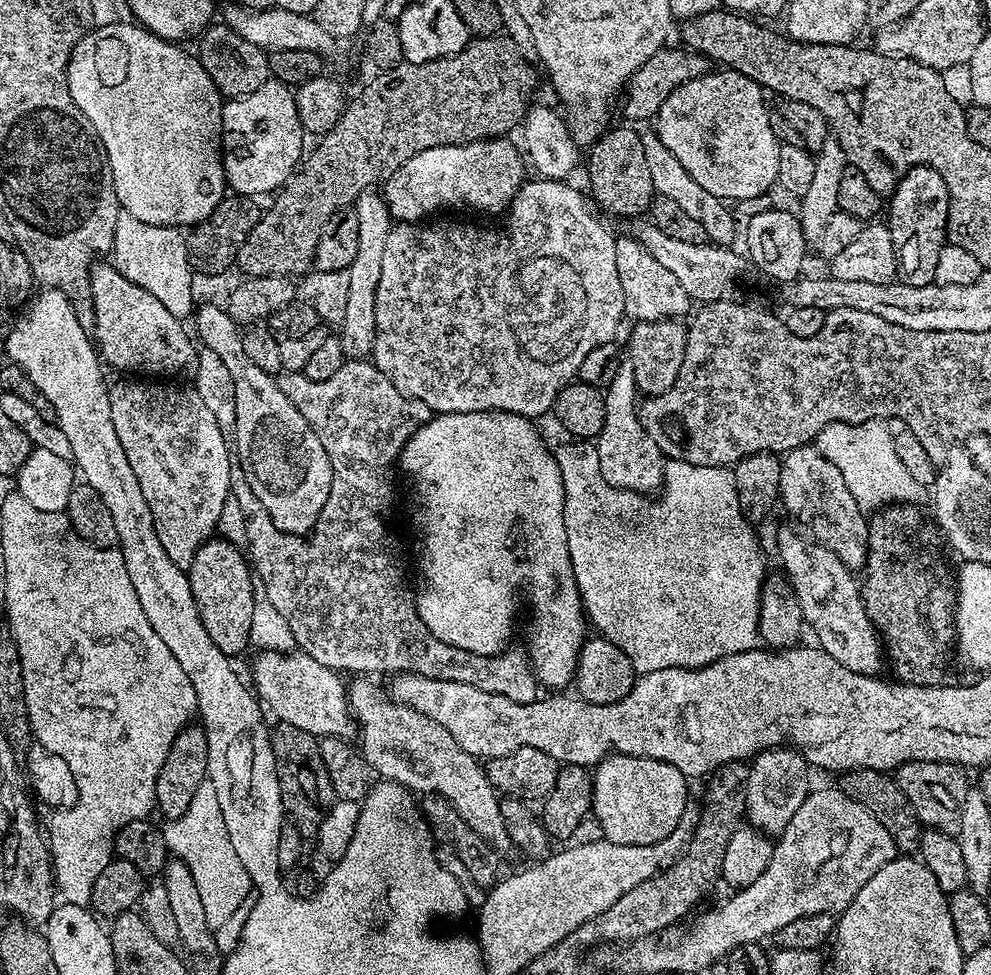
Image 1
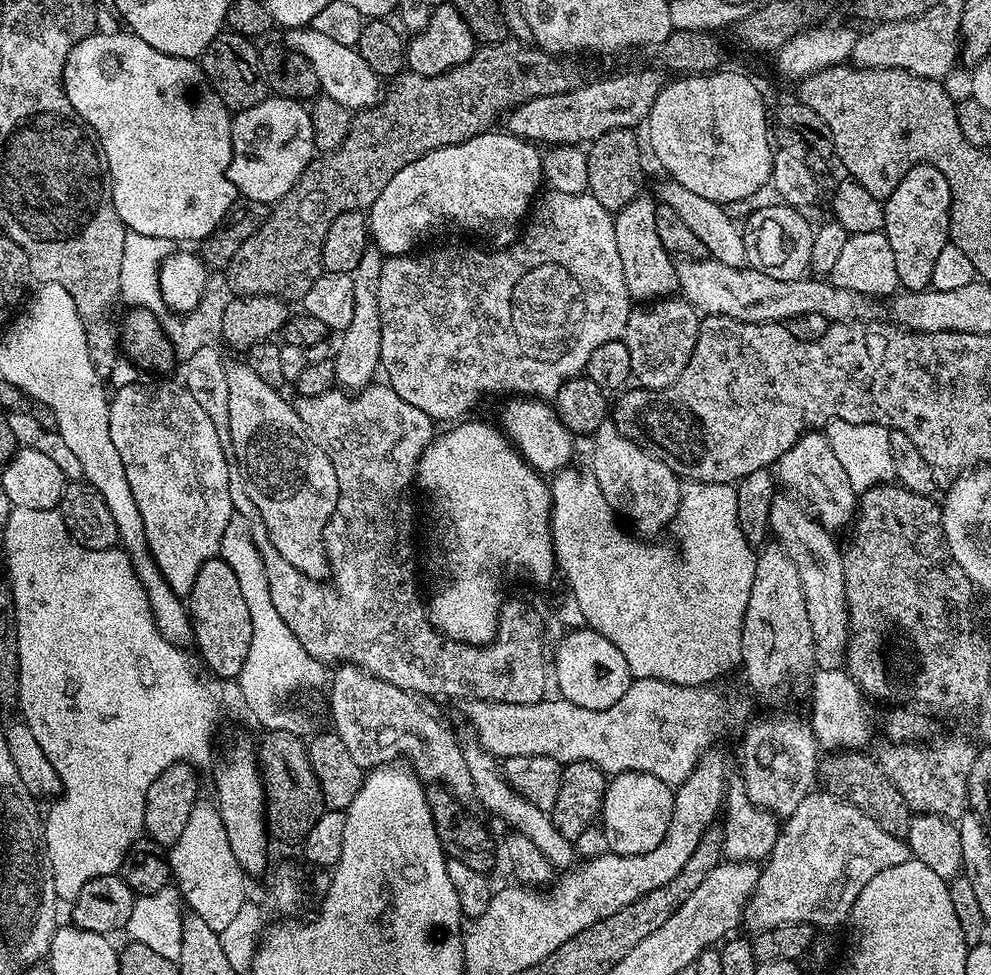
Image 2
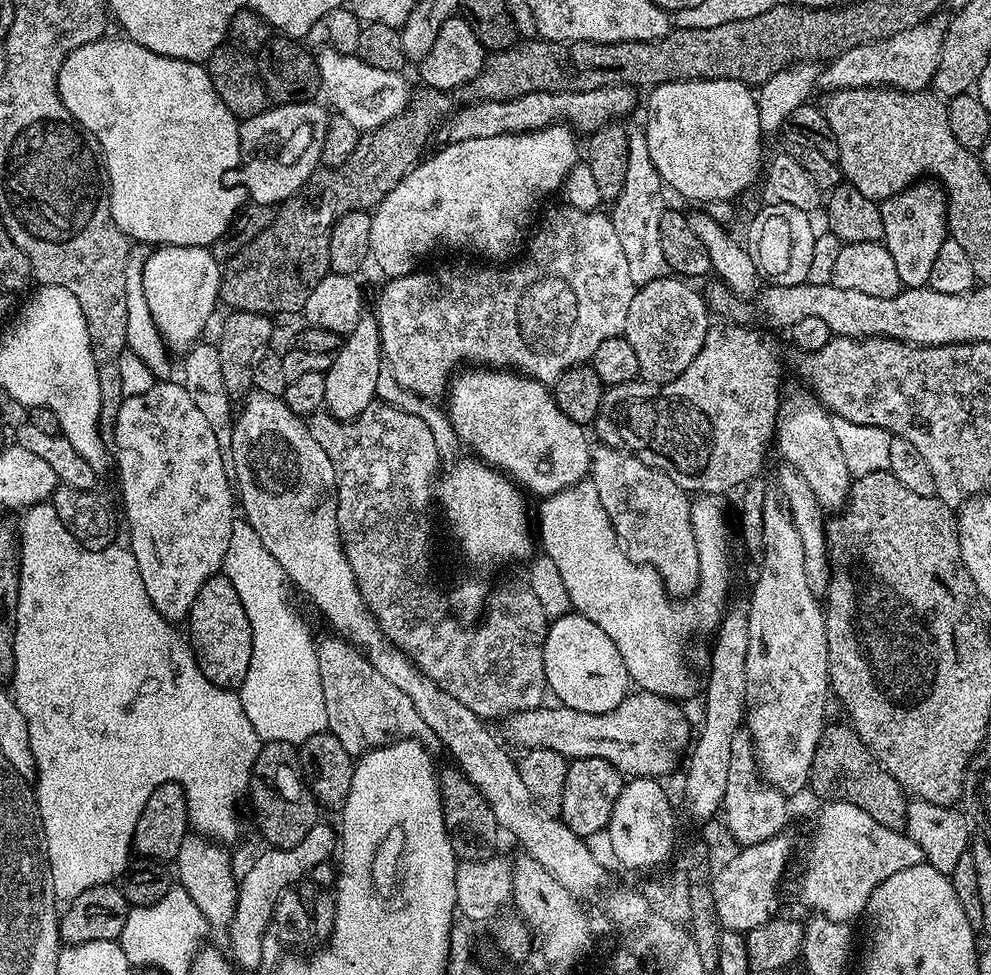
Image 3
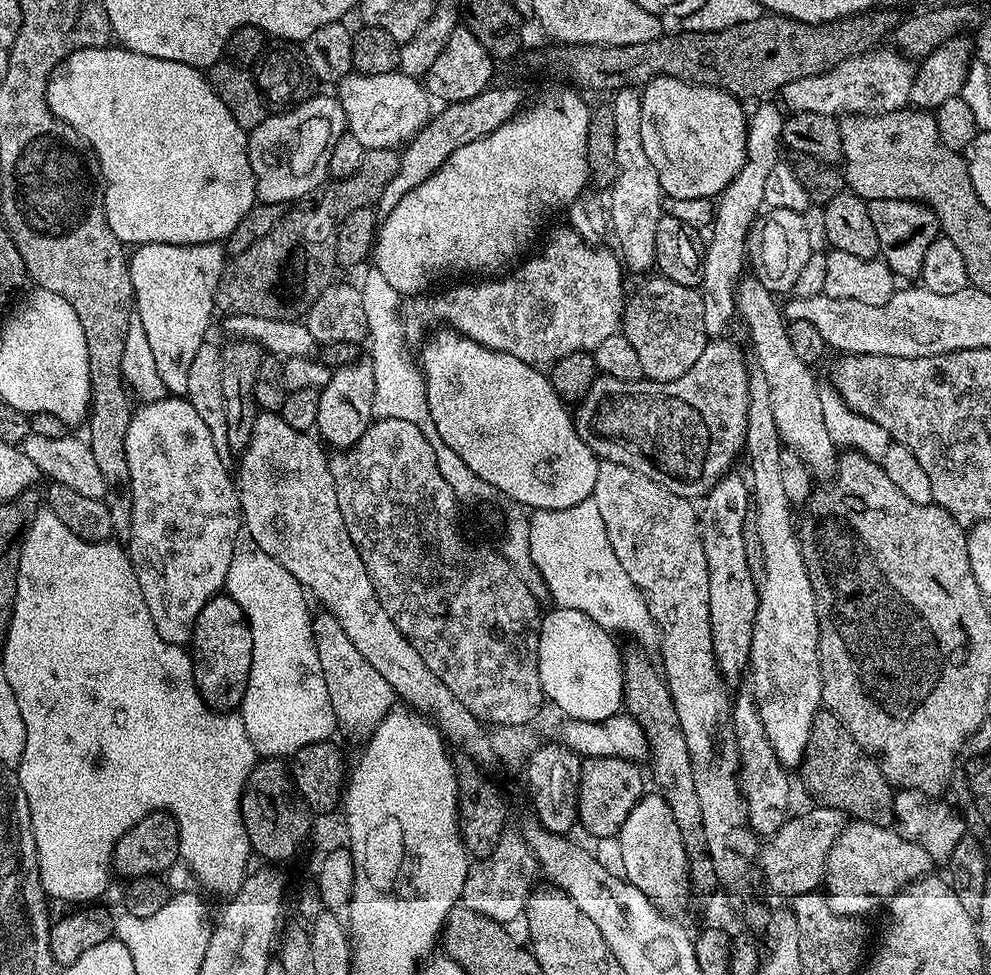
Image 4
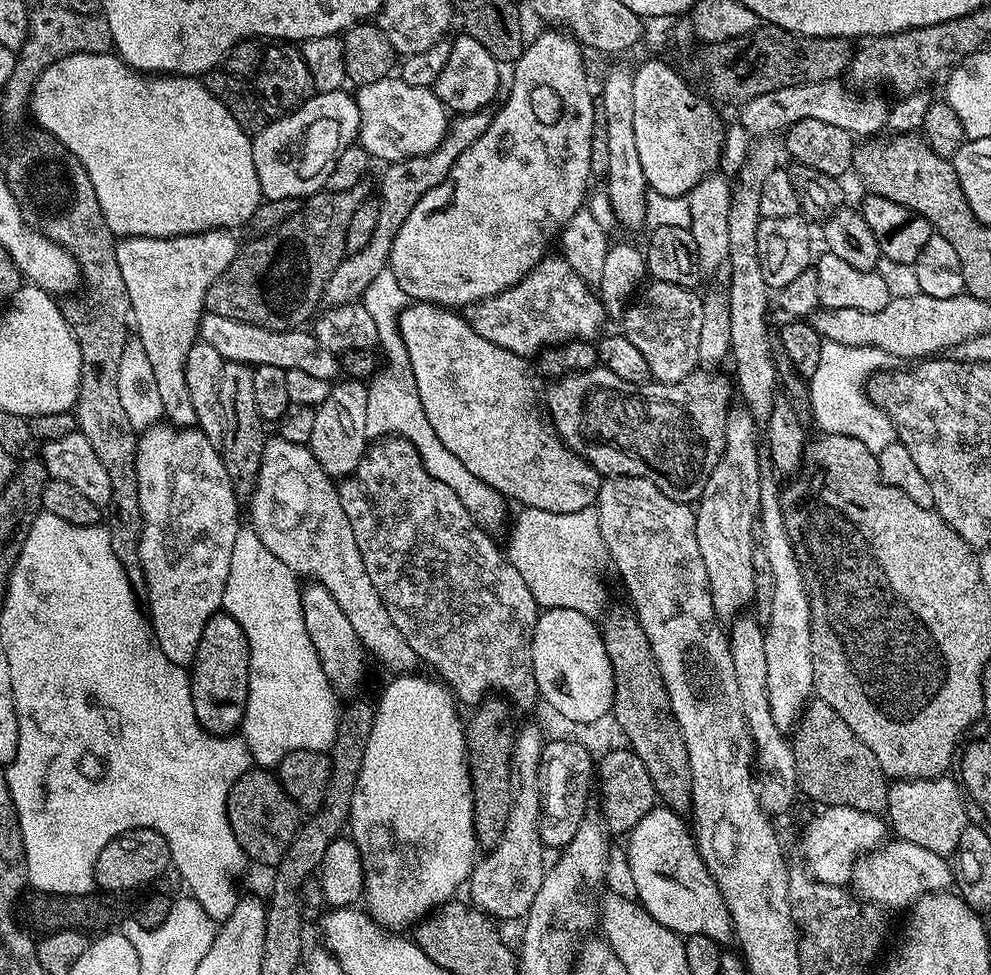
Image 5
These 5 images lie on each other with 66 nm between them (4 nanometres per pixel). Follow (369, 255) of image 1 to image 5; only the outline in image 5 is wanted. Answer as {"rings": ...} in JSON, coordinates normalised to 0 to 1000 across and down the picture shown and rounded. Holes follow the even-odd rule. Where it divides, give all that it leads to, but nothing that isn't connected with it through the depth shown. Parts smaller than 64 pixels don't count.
{"rings":[[[344,389],[332,397],[329,412],[318,418],[317,442],[314,443],[310,456],[331,489],[354,488],[372,458],[373,448],[369,441],[370,400],[368,391]]]}

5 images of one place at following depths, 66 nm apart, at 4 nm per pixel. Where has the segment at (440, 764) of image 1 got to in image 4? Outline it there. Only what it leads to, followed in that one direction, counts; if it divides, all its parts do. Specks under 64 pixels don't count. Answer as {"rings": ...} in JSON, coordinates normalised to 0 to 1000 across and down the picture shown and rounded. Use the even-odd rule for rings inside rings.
{"rings":[[[323,626],[316,631],[315,653],[321,667],[325,695],[329,699],[329,712],[333,712],[340,748],[351,755],[374,755],[401,721],[399,708],[394,699],[390,699],[390,695],[385,695],[385,691],[381,691],[381,687],[377,687],[377,683],[373,683],[373,679],[369,679],[369,675],[365,675],[357,658],[353,658],[349,646],[341,642],[341,634],[332,628]]]}

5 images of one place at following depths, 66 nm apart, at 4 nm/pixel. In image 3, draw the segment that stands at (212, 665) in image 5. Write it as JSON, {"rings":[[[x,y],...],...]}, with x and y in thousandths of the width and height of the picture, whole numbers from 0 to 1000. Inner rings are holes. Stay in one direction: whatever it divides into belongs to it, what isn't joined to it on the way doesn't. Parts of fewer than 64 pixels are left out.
{"rings":[[[214,591],[204,605],[200,605],[200,613],[196,613],[188,643],[189,655],[204,691],[223,708],[241,707],[242,701],[248,695],[248,687],[252,687],[254,643],[252,634],[248,634],[248,622],[244,622],[244,613],[240,613],[240,605],[236,605],[229,591]]]}

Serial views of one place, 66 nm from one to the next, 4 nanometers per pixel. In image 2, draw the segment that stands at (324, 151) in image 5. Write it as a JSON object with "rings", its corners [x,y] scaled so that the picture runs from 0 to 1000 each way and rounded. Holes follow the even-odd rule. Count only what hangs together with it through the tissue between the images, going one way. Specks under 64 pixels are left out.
{"rings":[[[274,96],[259,109],[237,116],[230,181],[243,202],[271,211],[277,210],[298,191],[311,167],[317,163],[319,147],[315,117],[304,107],[302,102],[289,102]]]}

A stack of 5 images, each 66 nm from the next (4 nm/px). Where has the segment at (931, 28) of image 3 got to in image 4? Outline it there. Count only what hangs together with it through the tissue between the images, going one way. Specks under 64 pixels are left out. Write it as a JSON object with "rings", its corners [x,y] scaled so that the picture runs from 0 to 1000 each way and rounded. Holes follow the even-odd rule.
{"rings":[[[888,47],[881,52],[869,53],[866,57],[854,59],[854,64],[846,64],[846,68],[829,76],[797,84],[785,95],[786,102],[791,102],[790,110],[796,116],[816,115],[842,120],[847,120],[849,117],[887,117],[905,114],[906,107],[903,107],[898,99],[891,98],[888,93],[891,92],[892,85],[897,82],[898,93],[916,95],[924,78],[924,70],[916,67],[919,65],[911,56],[903,52],[900,54],[892,48]]]}

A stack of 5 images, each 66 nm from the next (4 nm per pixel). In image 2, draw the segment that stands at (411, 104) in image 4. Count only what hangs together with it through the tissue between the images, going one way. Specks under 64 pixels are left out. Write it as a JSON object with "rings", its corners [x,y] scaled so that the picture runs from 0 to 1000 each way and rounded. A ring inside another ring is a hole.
{"rings":[[[314,27],[290,30],[286,38],[288,48],[303,54],[311,62],[312,69],[324,95],[345,106],[352,114],[363,115],[378,110],[385,101],[385,80],[370,67],[362,50],[346,47],[337,39],[322,34]]]}

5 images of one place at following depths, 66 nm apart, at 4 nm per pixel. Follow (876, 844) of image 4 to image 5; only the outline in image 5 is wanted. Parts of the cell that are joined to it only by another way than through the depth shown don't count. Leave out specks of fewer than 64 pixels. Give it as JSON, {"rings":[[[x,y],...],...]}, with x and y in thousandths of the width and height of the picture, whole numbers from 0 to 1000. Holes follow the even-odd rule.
{"rings":[[[907,859],[897,861],[882,873],[873,874],[867,879],[860,889],[858,902],[859,914],[867,922],[893,933],[915,932],[929,919],[960,912],[962,907],[961,887],[954,879],[942,876],[942,872],[933,872],[931,868],[922,868],[922,864]]]}

